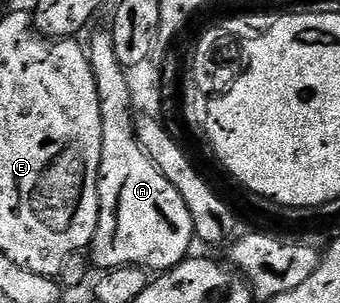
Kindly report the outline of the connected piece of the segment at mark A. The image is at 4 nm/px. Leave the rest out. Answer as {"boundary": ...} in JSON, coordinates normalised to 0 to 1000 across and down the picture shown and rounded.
{"boundary":[[[318,96],[285,99],[256,135],[262,208],[274,215],[279,277],[291,304],[291,343],[303,383],[303,502],[291,528],[291,739],[279,752],[279,779],[268,802],[268,865],[288,878],[288,894],[335,891],[353,878],[412,878],[429,898],[482,898],[515,884],[529,865],[559,848],[565,812],[574,812],[568,729],[562,700],[550,700],[550,673],[538,673],[538,647],[515,634],[515,607],[456,554],[456,541],[421,502],[403,459],[397,376],[385,310],[376,300],[371,221],[350,211],[350,185],[338,185],[338,132]]]}

